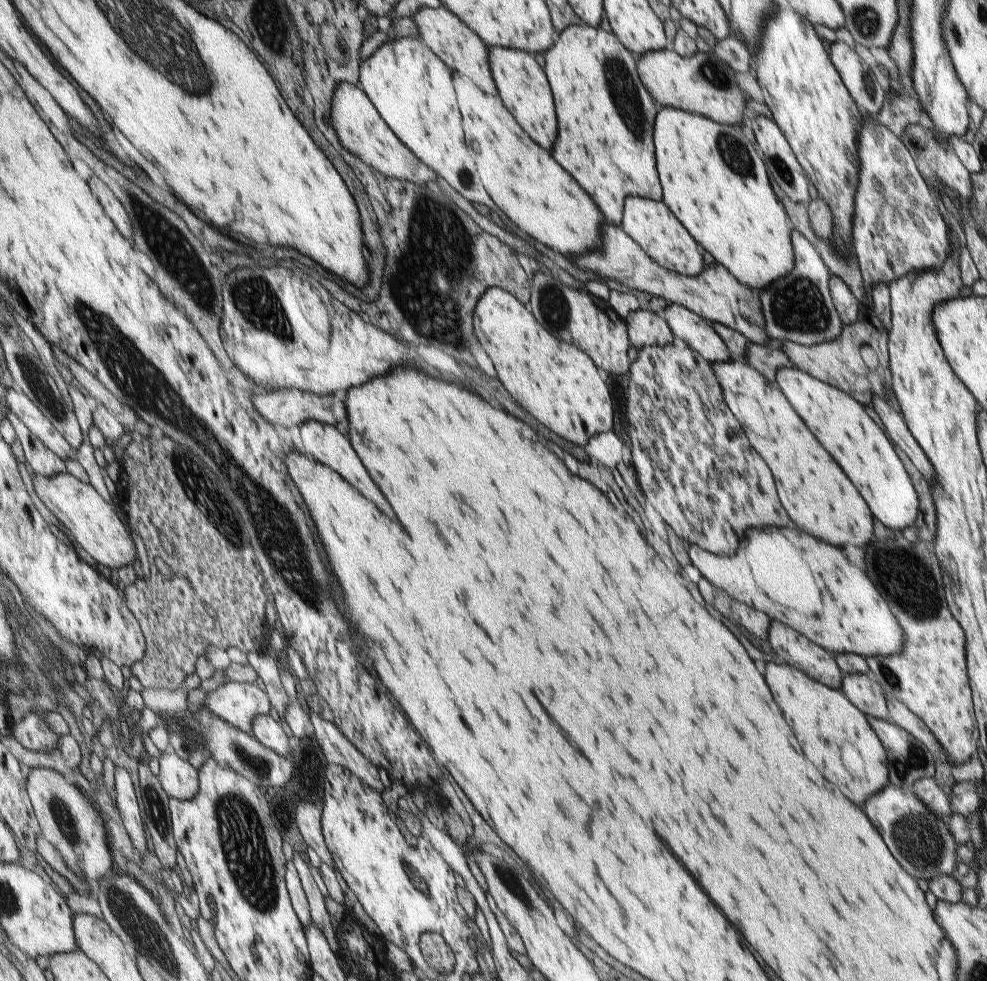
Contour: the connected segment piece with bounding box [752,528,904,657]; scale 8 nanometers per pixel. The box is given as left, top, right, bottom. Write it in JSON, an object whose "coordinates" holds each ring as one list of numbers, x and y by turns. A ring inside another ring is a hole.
{"coordinates":[[780,528,780,534,788,538,794,548,802,554,804,562,814,574,814,582,820,590,822,598,822,612,818,616,806,616,800,614,792,608,784,608,770,600,766,594,762,594,756,586,752,586,752,604,757,610,766,613,770,620,792,624,792,628,798,630,796,624,800,624,800,632,818,632,818,634,828,634,828,636,816,636,816,634,804,634,808,640,812,640,818,646,825,648,832,654,836,652,854,653,863,657,884,657,890,654,898,654,904,644,904,632,898,626,896,618,892,616,888,604,876,590,876,586,870,582,870,578,858,570,854,564,850,564,840,550,836,550,830,544,824,544,800,530,790,530,790,528]]}

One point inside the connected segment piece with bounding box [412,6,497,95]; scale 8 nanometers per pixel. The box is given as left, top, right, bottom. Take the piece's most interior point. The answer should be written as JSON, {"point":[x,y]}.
{"point":[461,49]}

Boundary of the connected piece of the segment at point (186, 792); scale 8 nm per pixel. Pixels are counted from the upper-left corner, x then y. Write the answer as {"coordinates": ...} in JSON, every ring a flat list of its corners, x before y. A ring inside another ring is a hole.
{"coordinates":[[171,748,160,756,160,780,172,798,196,799,201,792,201,769]]}

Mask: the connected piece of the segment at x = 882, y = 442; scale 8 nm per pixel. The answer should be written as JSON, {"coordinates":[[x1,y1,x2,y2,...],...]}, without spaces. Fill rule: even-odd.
{"coordinates":[[794,366,779,368,776,382,782,394,788,399,796,414,815,434,818,442,842,467,846,476,858,489,872,514,896,533,908,526,919,523,919,498,912,486,902,460,898,458,894,446,882,432,882,428,866,414,862,403,852,400,852,395,832,388,825,381,810,376,810,373]]}

